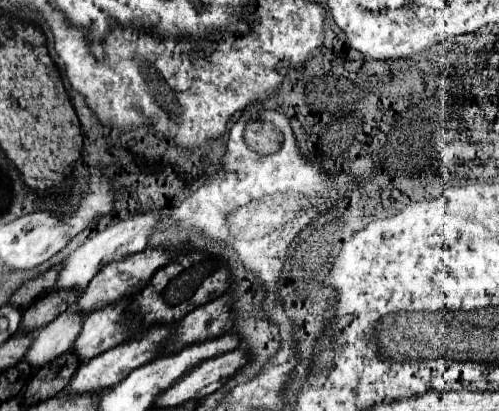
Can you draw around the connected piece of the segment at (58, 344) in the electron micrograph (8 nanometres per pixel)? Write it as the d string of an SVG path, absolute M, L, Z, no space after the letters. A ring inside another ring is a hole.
M65 311L61 317L51 321L47 327L41 327L33 333L31 347L25 353L25 361L37 369L45 363L51 363L59 355L63 355L75 341L81 331L83 317L79 313Z

